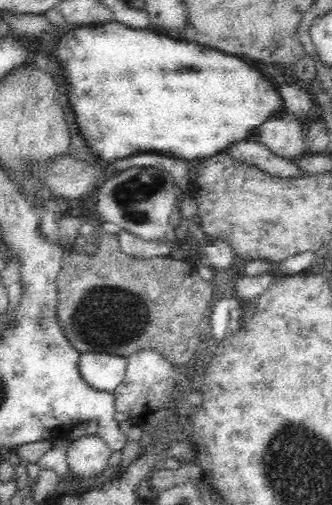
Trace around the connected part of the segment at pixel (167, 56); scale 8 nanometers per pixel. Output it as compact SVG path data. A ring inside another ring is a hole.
M109 20L105 23L96 25L85 25L76 29L65 31L58 36L57 44L52 50L54 56L58 59L59 66L63 70L65 78L65 99L70 103L74 112L78 130L82 135L84 146L96 156L101 164L107 165L109 160L115 160L116 157L131 156L135 152L156 151L167 156L185 159L203 159L215 156L223 152L226 148L247 141L251 136L257 133L257 128L261 127L267 119L286 115L285 101L281 100L278 87L267 78L267 73L260 71L259 64L250 61L243 56L231 56L222 50L199 46L195 42L189 42L183 39L176 40L164 35L157 35L150 29L129 28L115 20Z

